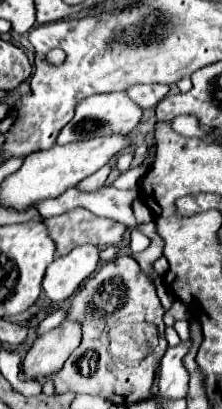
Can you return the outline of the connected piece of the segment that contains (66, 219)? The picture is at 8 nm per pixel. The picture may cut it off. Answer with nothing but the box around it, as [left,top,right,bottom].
[43,208,129,256]

